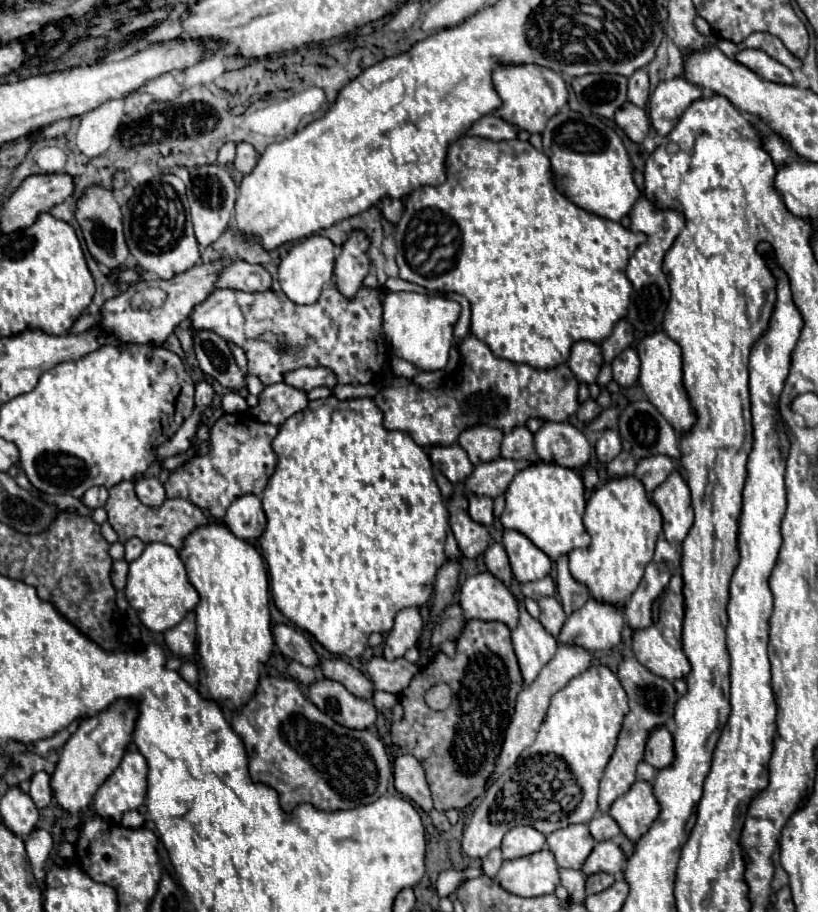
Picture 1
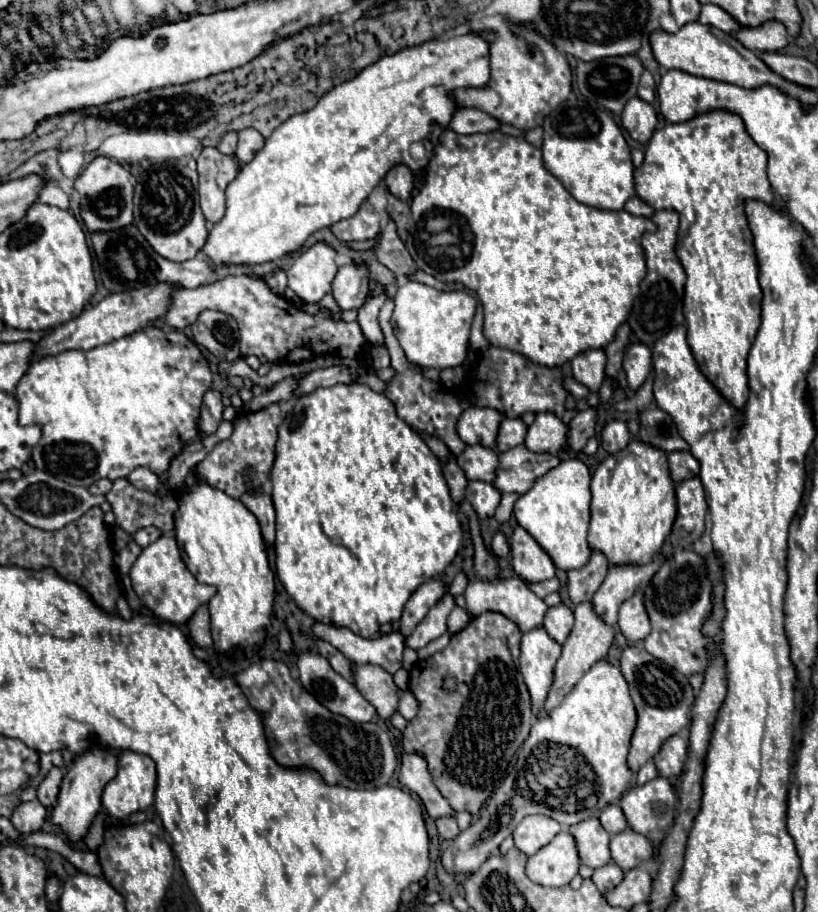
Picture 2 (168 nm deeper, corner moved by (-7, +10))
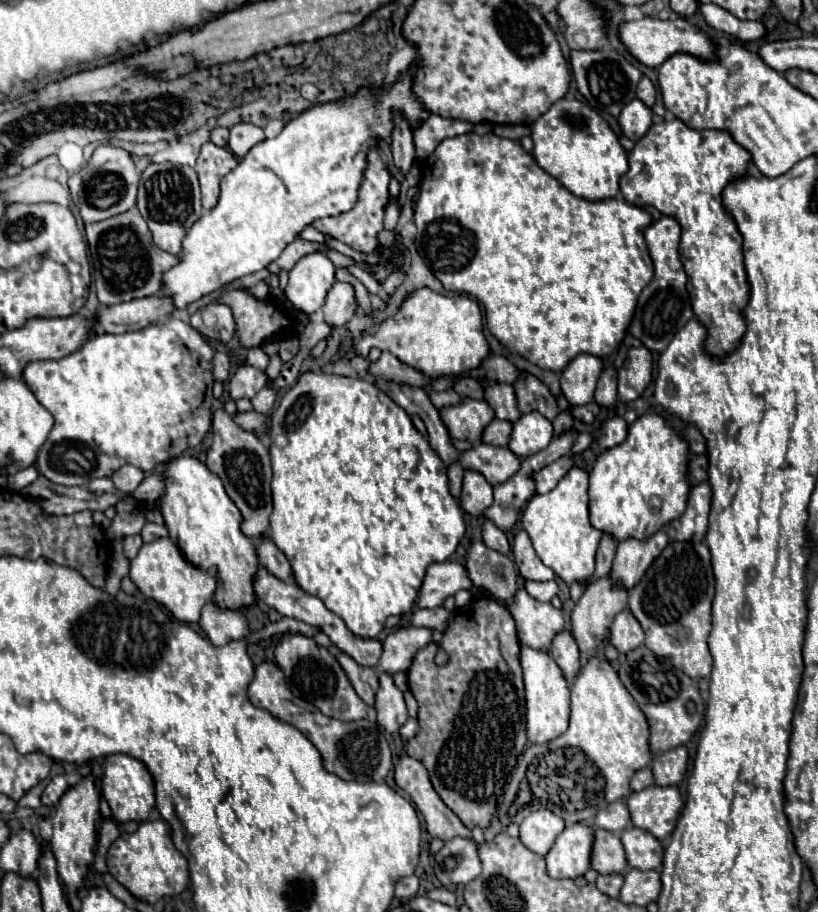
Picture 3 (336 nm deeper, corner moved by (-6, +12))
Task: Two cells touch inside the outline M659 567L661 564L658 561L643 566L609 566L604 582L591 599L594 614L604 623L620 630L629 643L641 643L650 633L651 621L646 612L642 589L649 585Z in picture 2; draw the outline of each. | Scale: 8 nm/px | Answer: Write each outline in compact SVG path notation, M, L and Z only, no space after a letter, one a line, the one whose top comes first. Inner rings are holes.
M658 561L643 566L609 566L604 582L591 599L594 614L604 623L616 627L622 603L647 587L659 567Z
M642 589L620 606L616 629L623 633L629 643L641 643L650 633L651 621L646 612Z

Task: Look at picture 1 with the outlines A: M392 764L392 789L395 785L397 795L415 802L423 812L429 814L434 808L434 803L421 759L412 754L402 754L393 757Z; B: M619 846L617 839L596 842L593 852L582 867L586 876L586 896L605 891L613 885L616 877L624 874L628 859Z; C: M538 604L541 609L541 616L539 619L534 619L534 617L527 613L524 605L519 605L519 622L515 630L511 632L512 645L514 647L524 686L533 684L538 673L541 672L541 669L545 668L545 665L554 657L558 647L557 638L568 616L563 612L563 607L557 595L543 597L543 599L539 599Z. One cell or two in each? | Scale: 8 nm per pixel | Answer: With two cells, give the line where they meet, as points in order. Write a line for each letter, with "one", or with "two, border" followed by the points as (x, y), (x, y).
A: one
B: two, border (585, 875), (602, 871), (609, 872), (615, 877)
C: two, border (538, 619), (540, 624), (556, 640)

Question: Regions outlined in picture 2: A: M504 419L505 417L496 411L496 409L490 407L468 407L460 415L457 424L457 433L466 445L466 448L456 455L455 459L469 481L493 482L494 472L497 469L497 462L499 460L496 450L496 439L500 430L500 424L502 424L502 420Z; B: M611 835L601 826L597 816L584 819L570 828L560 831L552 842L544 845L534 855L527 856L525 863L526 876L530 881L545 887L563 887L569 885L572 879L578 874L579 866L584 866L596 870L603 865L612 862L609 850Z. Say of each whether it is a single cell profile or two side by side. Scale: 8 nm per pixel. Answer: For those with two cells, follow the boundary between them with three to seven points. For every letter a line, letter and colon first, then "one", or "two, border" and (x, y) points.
A: two, border (466, 445), (481, 444), (495, 450)
B: two, border (567, 829), (573, 838), (581, 863)

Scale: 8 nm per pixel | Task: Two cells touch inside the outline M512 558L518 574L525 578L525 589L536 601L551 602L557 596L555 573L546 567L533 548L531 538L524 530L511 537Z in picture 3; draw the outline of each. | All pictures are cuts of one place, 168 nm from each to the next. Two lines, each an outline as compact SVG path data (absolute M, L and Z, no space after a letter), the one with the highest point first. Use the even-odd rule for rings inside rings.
M524 530L518 531L511 537L512 558L516 565L518 574L521 574L526 581L551 581L555 580L555 573L550 567L546 567L539 559L533 548L531 538Z
M554 580L537 582L526 581L525 589L536 601L551 602L552 597L557 596L558 586Z

